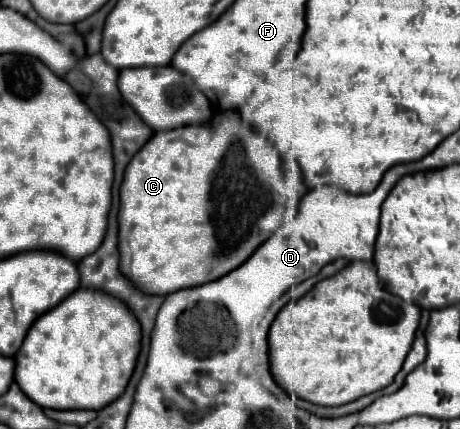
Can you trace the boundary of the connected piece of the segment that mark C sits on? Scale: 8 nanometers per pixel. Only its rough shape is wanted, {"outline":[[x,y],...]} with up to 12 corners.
{"outline":[[236,111],[154,133],[120,185],[148,295],[278,229],[280,155]]}

